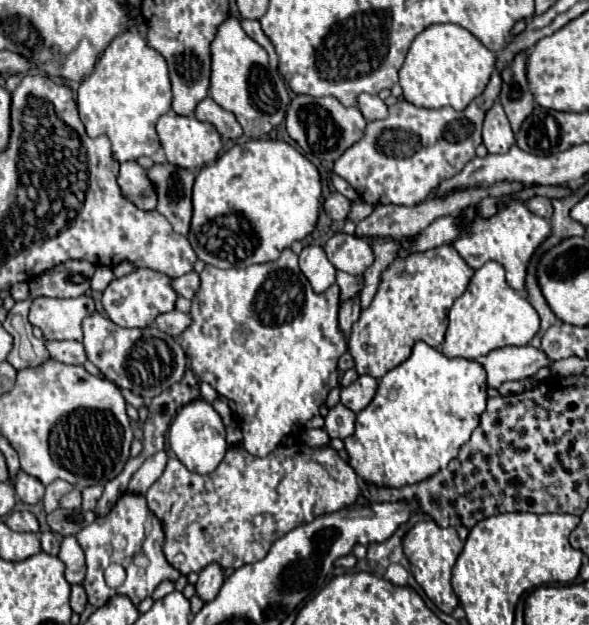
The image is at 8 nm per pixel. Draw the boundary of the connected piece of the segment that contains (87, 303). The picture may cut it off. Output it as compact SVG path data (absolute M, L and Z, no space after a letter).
M82 295L76 299L38 297L30 307L30 323L40 327L44 341L82 341L82 319L96 311L94 299Z

